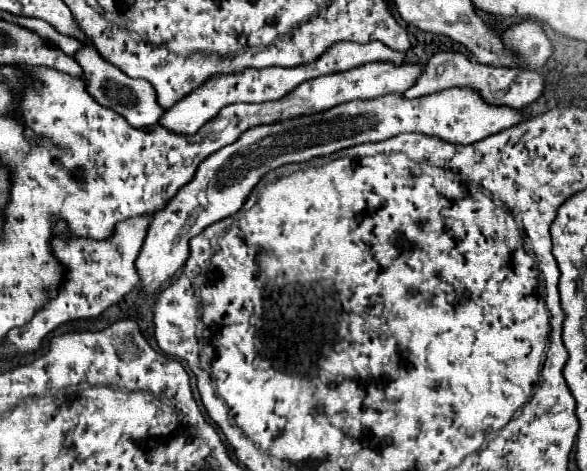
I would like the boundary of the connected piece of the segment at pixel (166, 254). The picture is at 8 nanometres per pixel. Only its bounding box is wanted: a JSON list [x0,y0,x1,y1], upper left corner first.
[135,89,521,295]

